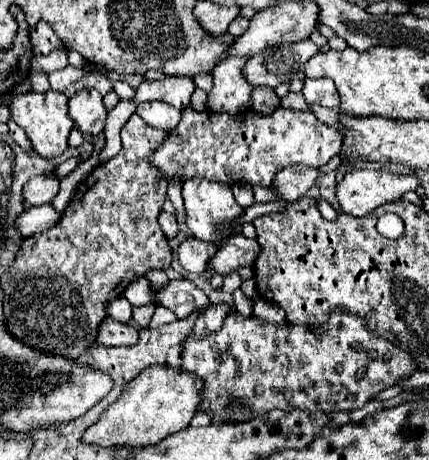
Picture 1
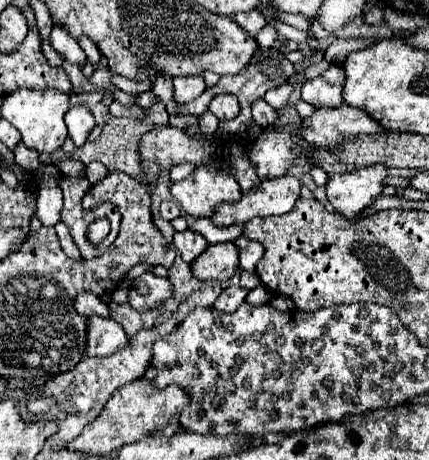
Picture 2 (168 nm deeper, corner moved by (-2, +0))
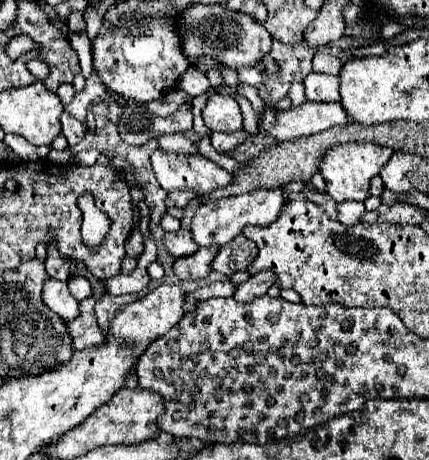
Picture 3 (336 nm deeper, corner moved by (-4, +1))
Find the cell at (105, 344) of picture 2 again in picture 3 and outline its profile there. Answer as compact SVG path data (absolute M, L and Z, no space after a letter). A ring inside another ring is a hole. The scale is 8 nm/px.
M97 278L89 280L93 294L80 302L80 314L68 322L68 334L72 338L74 350L84 350L90 346L104 344L104 332L100 330L94 313L95 304L100 296L106 294L104 284Z

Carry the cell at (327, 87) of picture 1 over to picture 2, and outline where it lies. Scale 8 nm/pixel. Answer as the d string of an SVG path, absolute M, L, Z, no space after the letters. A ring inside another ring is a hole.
M332 63L320 77L310 79L302 85L302 99L314 107L340 107L342 105L344 73L342 67Z

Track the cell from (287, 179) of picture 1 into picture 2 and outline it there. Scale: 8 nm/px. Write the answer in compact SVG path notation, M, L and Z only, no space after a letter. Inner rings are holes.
M292 175L278 177L274 181L260 181L234 205L218 205L218 213L212 217L212 221L226 227L234 223L246 223L252 217L288 213L294 209L294 203L300 197L300 189L302 181Z

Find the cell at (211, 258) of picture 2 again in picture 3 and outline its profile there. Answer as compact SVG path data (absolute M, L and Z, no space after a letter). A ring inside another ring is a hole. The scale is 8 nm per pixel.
M208 246L208 248L198 248L194 254L184 256L184 258L176 258L172 264L174 274L180 280L196 280L196 278L204 278L210 270L208 264L212 260L212 256L216 254L216 248Z

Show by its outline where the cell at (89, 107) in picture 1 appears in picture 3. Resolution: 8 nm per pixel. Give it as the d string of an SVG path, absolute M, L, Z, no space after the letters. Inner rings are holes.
M62 114L60 116L60 126L62 126L62 134L66 136L68 140L68 146L76 146L82 138L84 138L84 132L86 132L86 126L82 122L78 122L76 118L72 118L70 114Z

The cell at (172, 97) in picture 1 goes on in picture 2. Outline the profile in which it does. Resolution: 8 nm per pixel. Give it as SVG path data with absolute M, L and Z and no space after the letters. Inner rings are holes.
M174 77L174 101L176 103L190 103L206 89L204 79L194 77Z

